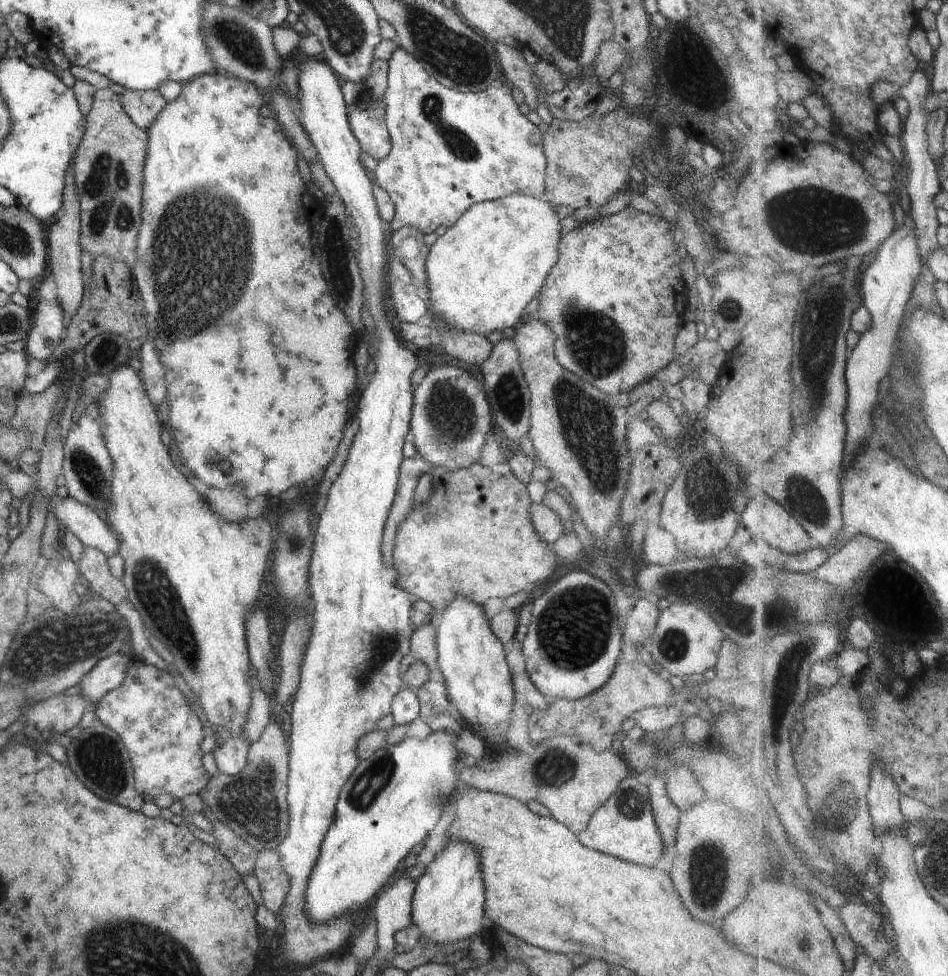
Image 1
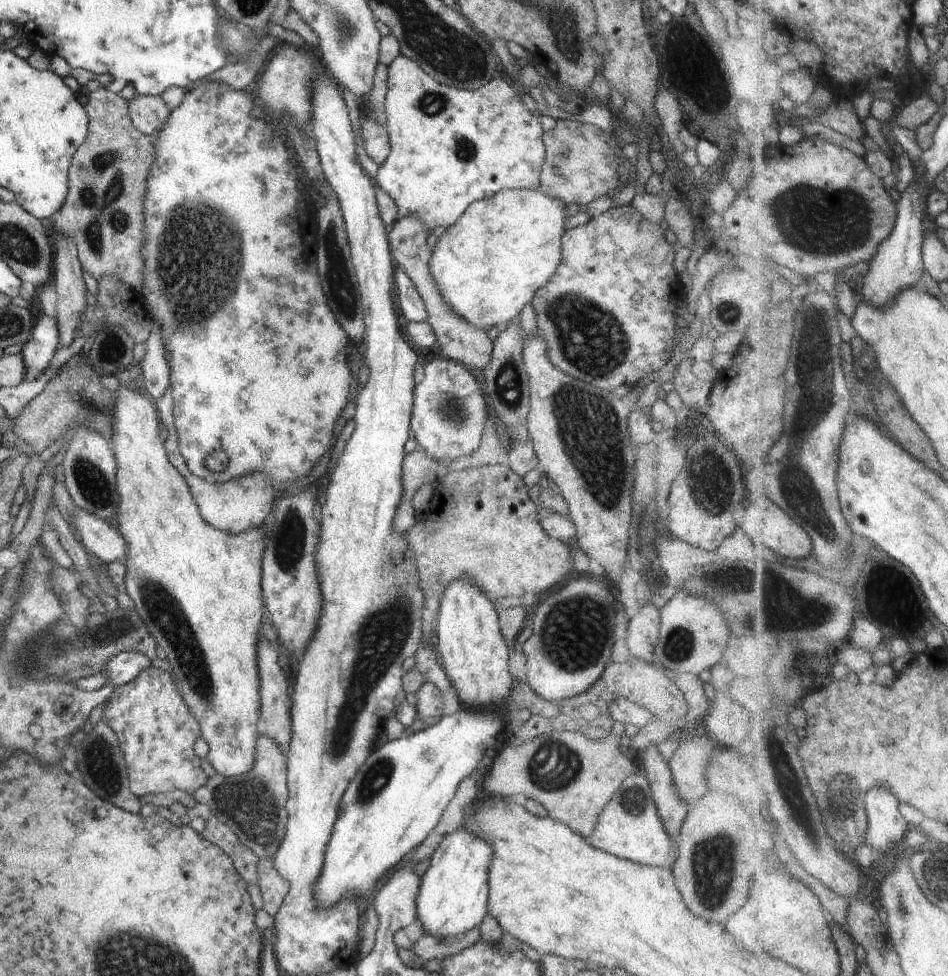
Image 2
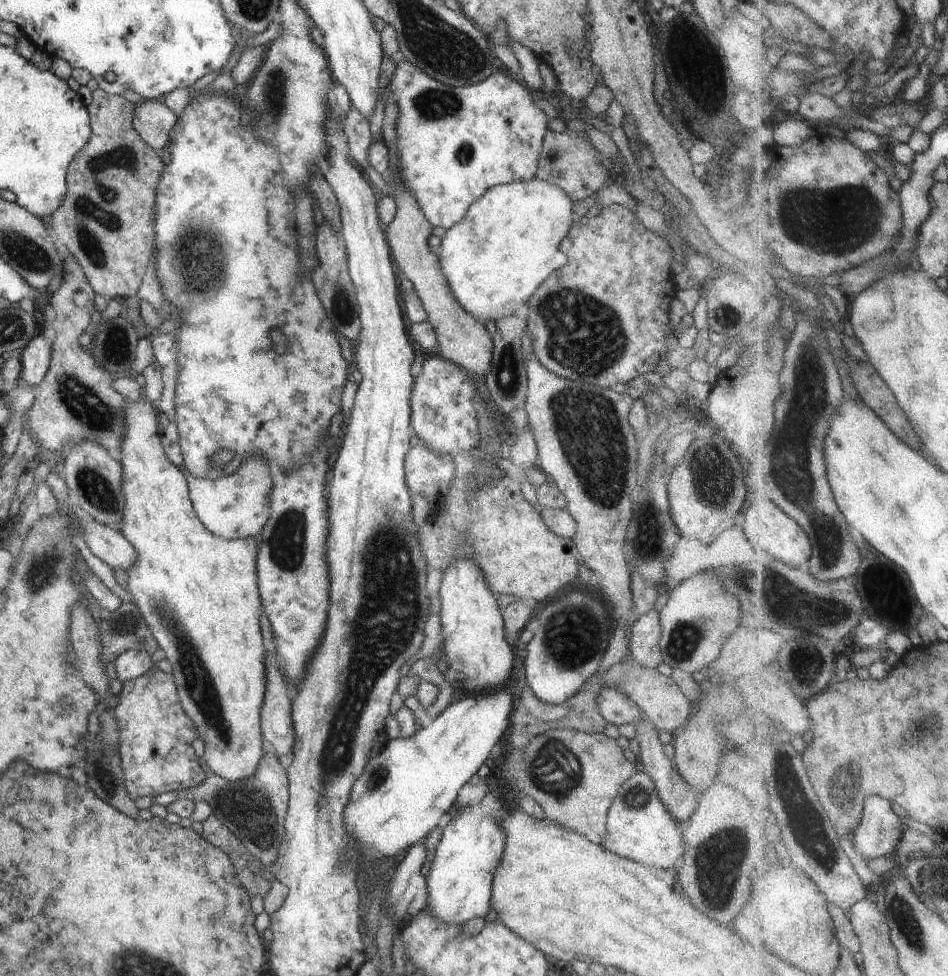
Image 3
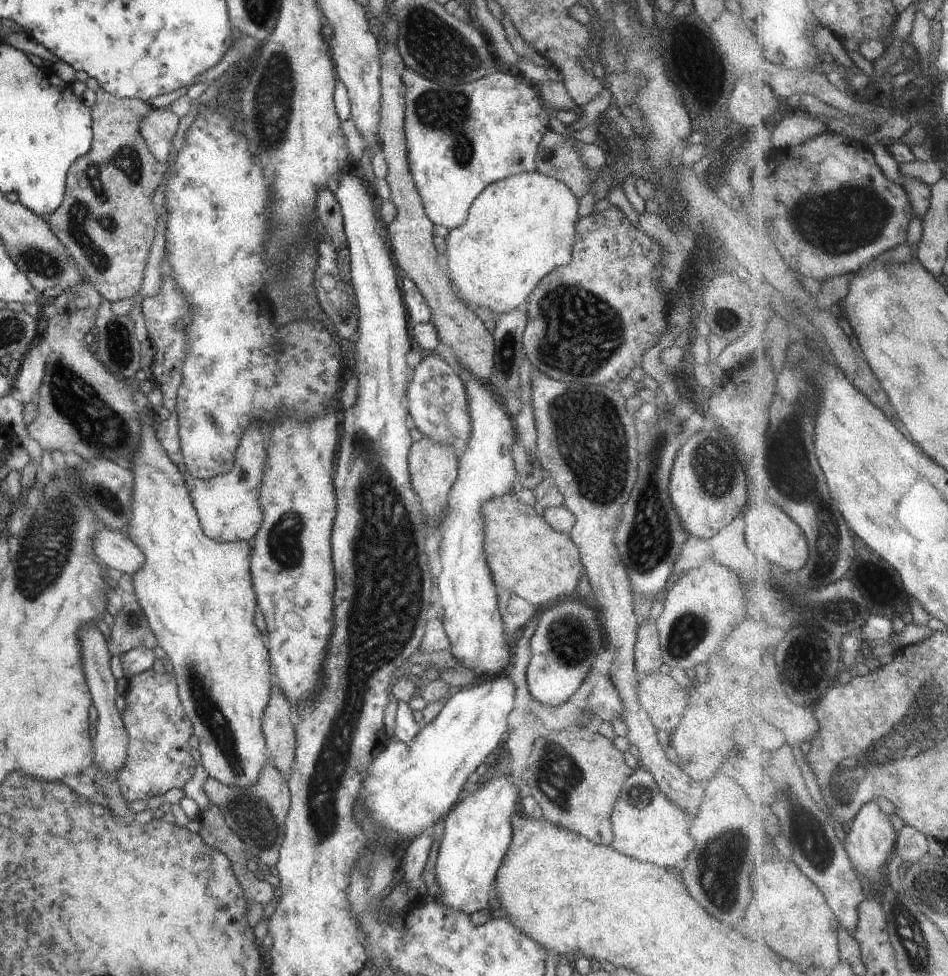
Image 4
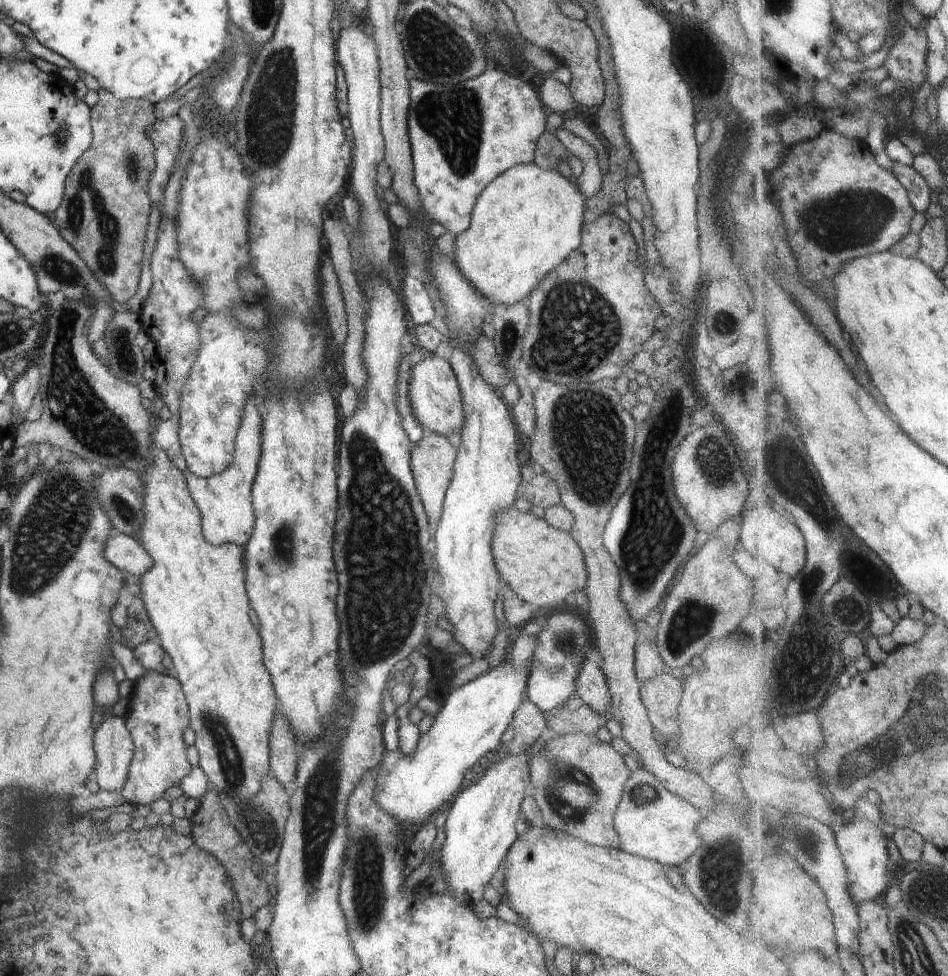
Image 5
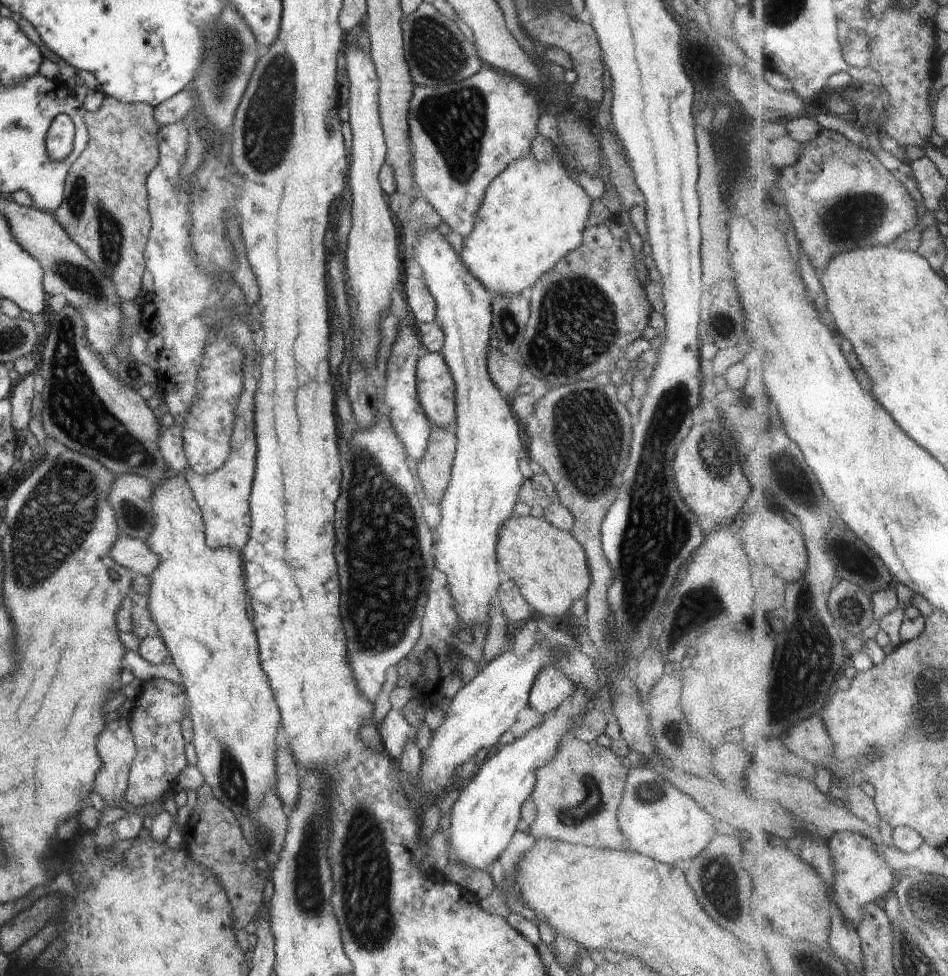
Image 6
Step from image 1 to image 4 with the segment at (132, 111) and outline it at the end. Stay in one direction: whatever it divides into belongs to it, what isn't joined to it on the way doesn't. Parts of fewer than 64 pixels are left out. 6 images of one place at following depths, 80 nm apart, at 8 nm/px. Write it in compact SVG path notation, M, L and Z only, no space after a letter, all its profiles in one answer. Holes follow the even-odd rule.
M167 108L150 109L139 122L139 131L156 160L162 164L168 162L172 152L172 138L178 130L180 119Z

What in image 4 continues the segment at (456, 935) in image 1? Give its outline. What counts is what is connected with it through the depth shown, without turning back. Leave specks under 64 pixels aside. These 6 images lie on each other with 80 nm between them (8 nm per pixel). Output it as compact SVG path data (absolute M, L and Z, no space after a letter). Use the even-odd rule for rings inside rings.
M512 775L492 780L485 778L479 789L459 801L444 816L444 832L435 864L435 877L441 892L434 899L445 907L469 917L487 909L491 911L488 900L512 840L510 818L514 813L521 813L517 781L518 776Z

